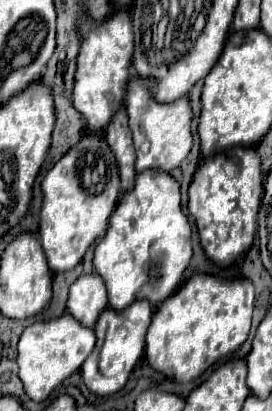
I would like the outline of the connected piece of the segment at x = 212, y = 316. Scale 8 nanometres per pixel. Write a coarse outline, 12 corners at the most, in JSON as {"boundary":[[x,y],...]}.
{"boundary":[[195,274],[147,332],[149,366],[193,382],[241,348],[253,284]]}

